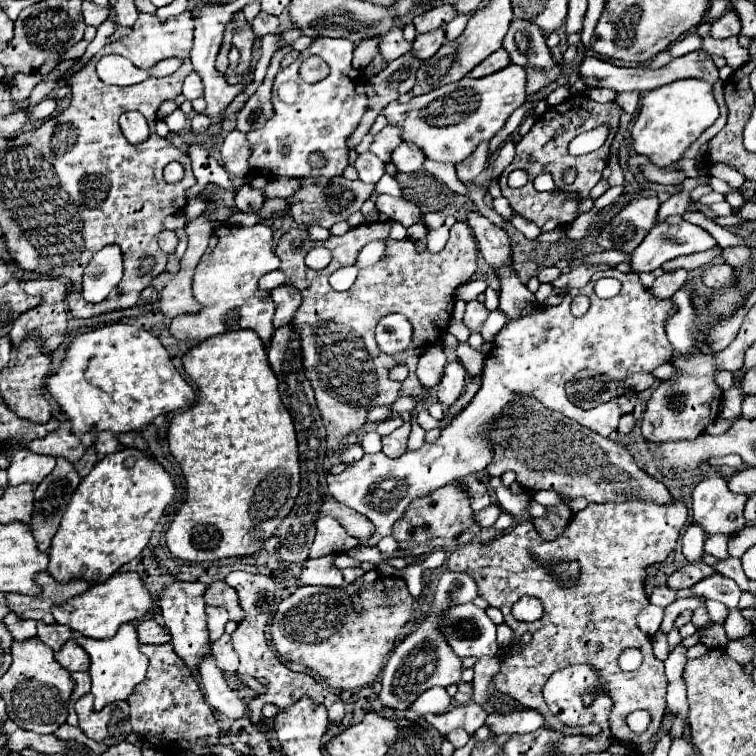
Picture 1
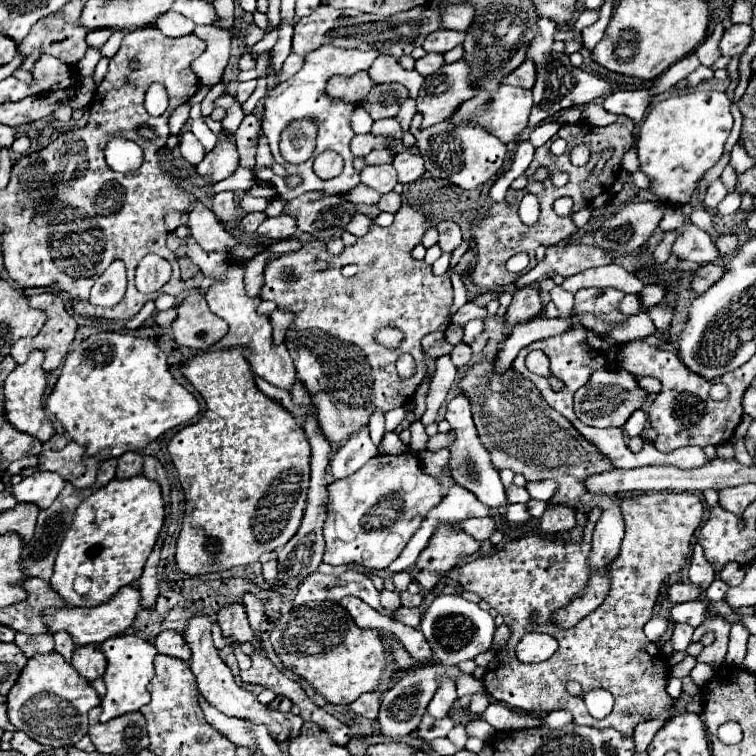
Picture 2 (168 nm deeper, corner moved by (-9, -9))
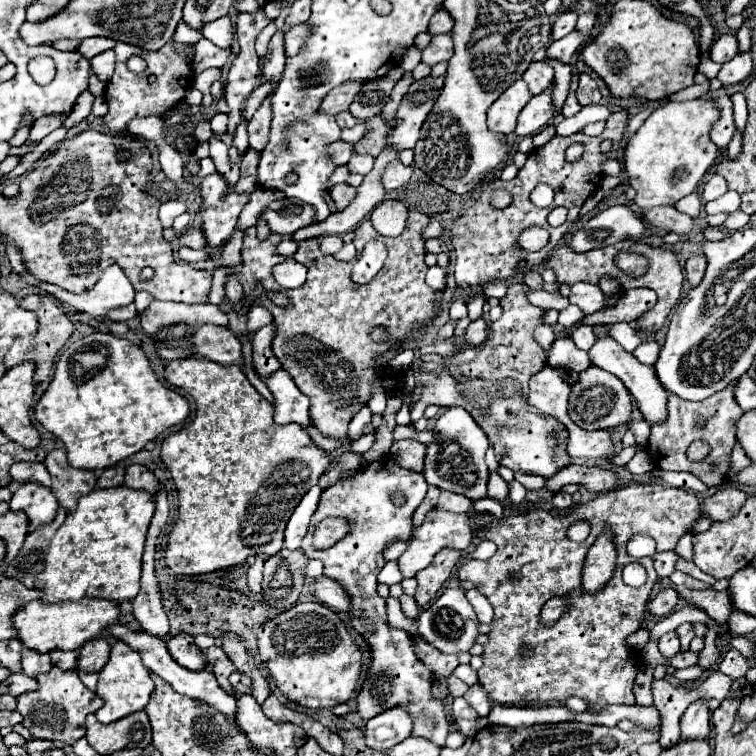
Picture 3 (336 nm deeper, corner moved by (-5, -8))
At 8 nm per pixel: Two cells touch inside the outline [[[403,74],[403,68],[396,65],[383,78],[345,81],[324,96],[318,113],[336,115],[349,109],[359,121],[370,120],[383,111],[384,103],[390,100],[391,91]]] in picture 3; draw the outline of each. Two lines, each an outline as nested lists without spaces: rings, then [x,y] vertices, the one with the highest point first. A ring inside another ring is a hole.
[[[396,65],[383,78],[365,81],[365,85],[359,89],[348,108],[352,116],[359,121],[366,121],[380,115],[384,103],[390,100],[391,91],[403,74],[403,68]]]
[[[349,80],[348,82],[345,81],[343,84],[339,84],[324,96],[318,113],[336,115],[344,112],[344,110],[348,110],[357,92],[364,85],[365,81],[359,82],[357,80]]]

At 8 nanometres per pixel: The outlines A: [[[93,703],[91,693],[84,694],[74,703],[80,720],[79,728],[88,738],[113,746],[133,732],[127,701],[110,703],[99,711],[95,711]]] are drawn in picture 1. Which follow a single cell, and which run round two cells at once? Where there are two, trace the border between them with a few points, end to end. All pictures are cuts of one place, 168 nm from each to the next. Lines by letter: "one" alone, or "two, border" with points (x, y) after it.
A: one

